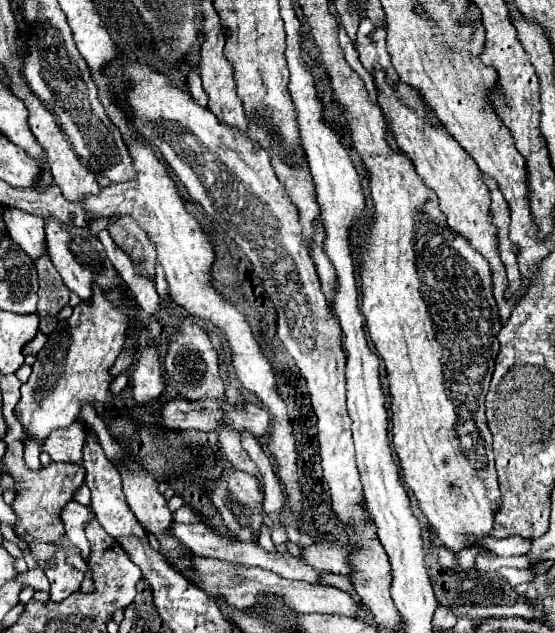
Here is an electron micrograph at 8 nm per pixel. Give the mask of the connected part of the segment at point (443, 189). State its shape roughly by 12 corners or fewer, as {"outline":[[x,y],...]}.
{"outline":[[371,75],[401,151],[437,193],[449,227],[489,261],[501,323],[523,289],[503,297],[489,191],[479,167],[417,89]]}

